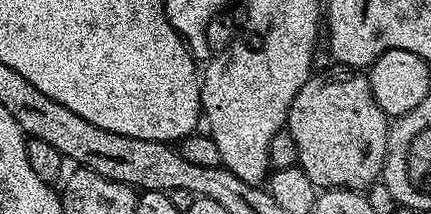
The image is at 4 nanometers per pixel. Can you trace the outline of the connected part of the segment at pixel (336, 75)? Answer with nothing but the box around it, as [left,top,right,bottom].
[286,67,390,190]

